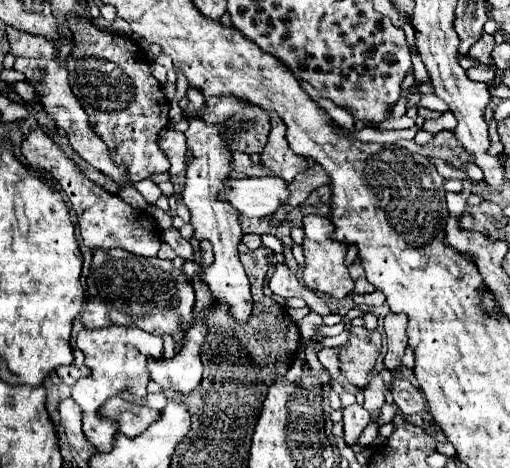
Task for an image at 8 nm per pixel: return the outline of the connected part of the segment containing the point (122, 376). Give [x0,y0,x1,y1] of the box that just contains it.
[71,326,163,452]

